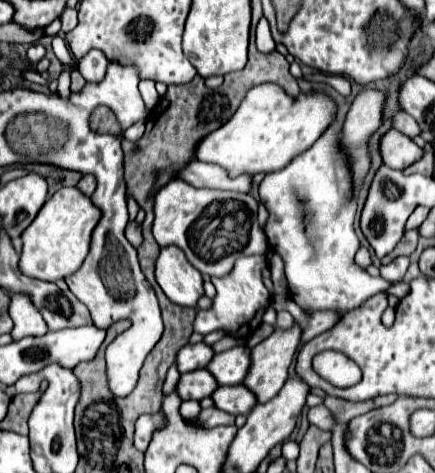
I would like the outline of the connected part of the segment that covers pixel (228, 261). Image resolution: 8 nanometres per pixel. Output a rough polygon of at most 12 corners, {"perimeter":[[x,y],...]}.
{"perimeter":[[176,179],[152,235],[202,275],[268,251],[252,195]]}

